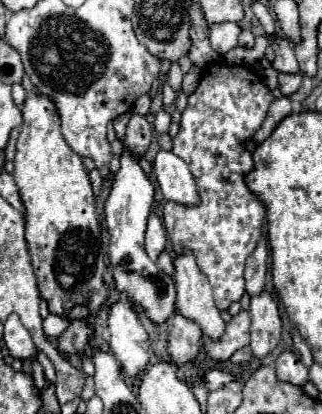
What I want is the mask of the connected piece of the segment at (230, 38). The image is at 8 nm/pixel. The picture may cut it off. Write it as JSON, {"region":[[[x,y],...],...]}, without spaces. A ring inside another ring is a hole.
{"region":[[[216,23],[210,25],[210,43],[212,49],[220,55],[226,55],[230,49],[238,47],[238,35],[240,35],[238,23]]]}

